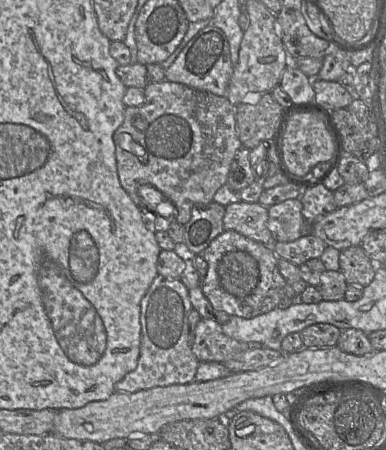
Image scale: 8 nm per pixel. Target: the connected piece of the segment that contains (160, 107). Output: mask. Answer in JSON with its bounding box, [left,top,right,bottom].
[113,79,243,225]

